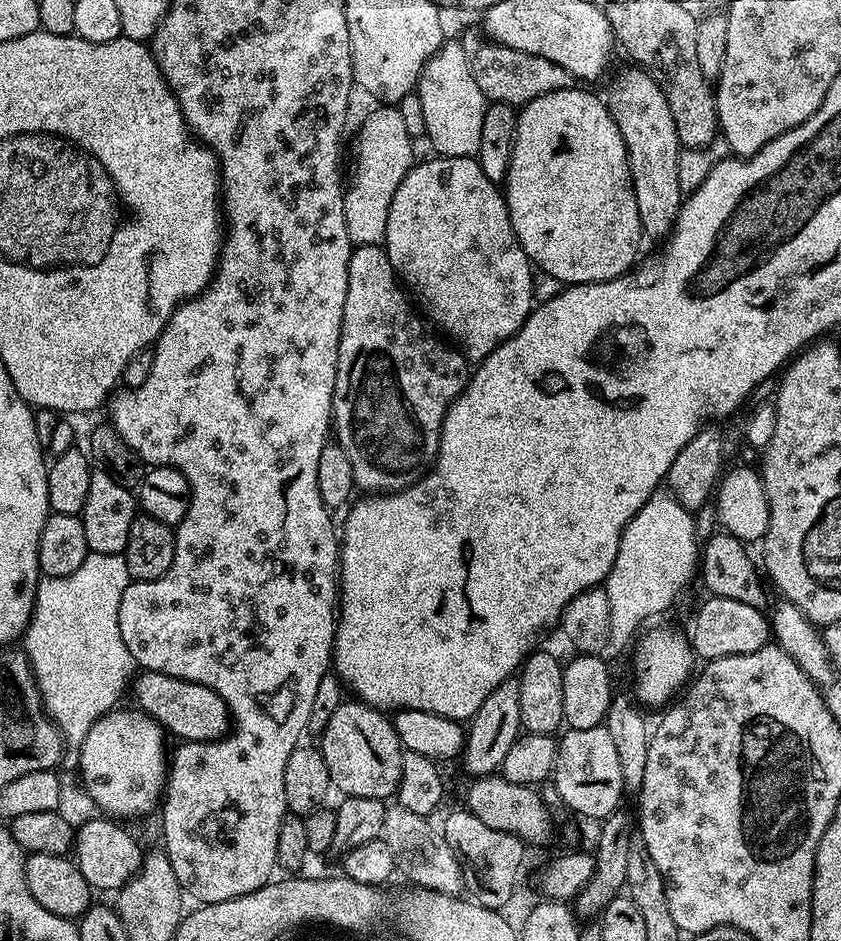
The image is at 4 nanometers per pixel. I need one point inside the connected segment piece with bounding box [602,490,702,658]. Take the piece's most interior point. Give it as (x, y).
(659, 553)

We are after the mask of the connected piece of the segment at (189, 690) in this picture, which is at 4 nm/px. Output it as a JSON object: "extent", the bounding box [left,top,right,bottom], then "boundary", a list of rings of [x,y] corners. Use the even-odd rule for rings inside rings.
{"extent":[130,670,230,741],"boundary":[[[144,670],[131,681],[130,696],[131,692],[136,699],[135,707],[154,718],[165,733],[172,735],[173,732],[177,741],[222,740],[230,731],[230,713],[226,702],[217,692],[210,690],[210,686],[174,678],[159,670]]]}

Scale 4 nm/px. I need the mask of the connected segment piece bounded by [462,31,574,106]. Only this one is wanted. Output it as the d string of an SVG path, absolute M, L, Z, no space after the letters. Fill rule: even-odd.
M479 31L476 32L468 32L462 36L462 43L466 50L466 58L470 62L470 70L474 74L474 82L478 82L478 90L482 90L485 101L523 106L542 94L573 87L574 77L562 70L562 66L541 56L493 44Z

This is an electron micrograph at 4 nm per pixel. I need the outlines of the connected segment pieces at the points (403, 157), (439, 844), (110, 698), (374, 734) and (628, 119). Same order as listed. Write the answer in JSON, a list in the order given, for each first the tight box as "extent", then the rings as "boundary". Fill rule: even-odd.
[{"extent":[344,105,415,245],"boundary":[[[379,105],[364,120],[356,144],[356,164],[352,182],[344,195],[347,233],[353,245],[383,243],[390,202],[402,178],[415,163],[414,140],[408,134],[399,107]]]},{"extent":[382,804,465,896],"boundary":[[[399,804],[389,805],[384,811],[382,839],[394,853],[397,871],[412,880],[413,885],[460,896],[465,891],[463,865],[446,842],[443,831],[430,823],[427,817],[411,813]]]},{"extent":[22,552,134,746],"boundary":[[[89,552],[74,574],[44,576],[36,583],[36,605],[26,620],[22,648],[32,663],[32,673],[36,675],[44,708],[52,723],[60,729],[65,745],[79,746],[92,723],[119,705],[116,703],[120,695],[123,692],[125,695],[133,679],[134,661],[130,650],[126,650],[126,642],[122,642],[122,630],[118,630],[118,610],[129,583],[128,567],[123,555],[97,552]]]},{"extent":[318,702,404,801],"boundary":[[[363,702],[355,703],[340,704],[329,714],[318,741],[332,779],[331,787],[344,796],[387,801],[395,797],[400,784],[404,757],[401,742],[393,721],[381,709]]]},{"extent":[606,66,682,242],"boundary":[[[632,66],[629,72],[620,72],[613,78],[606,103],[628,151],[628,165],[632,171],[634,198],[638,202],[638,218],[643,235],[647,239],[649,236],[657,242],[663,241],[676,223],[682,203],[678,182],[682,145],[666,102],[666,94],[653,76]]]}]

